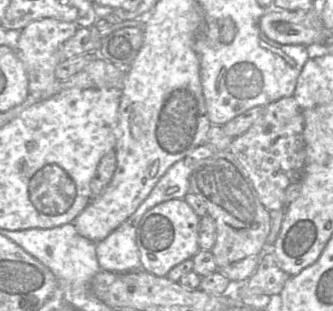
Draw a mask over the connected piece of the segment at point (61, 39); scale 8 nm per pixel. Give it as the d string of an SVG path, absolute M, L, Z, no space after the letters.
M43 18L30 22L21 30L16 54L26 70L30 93L43 92L56 82L56 67L64 60L63 44L76 33L78 28L78 25L73 22Z

